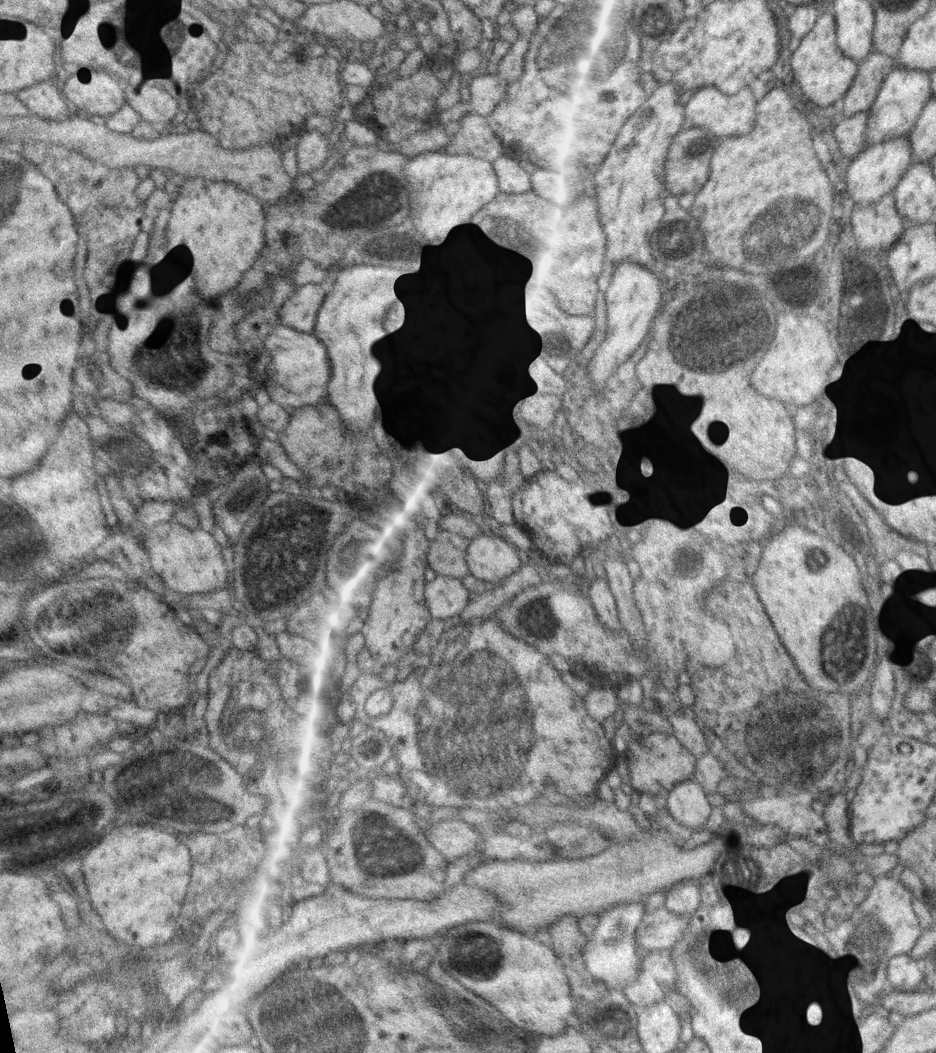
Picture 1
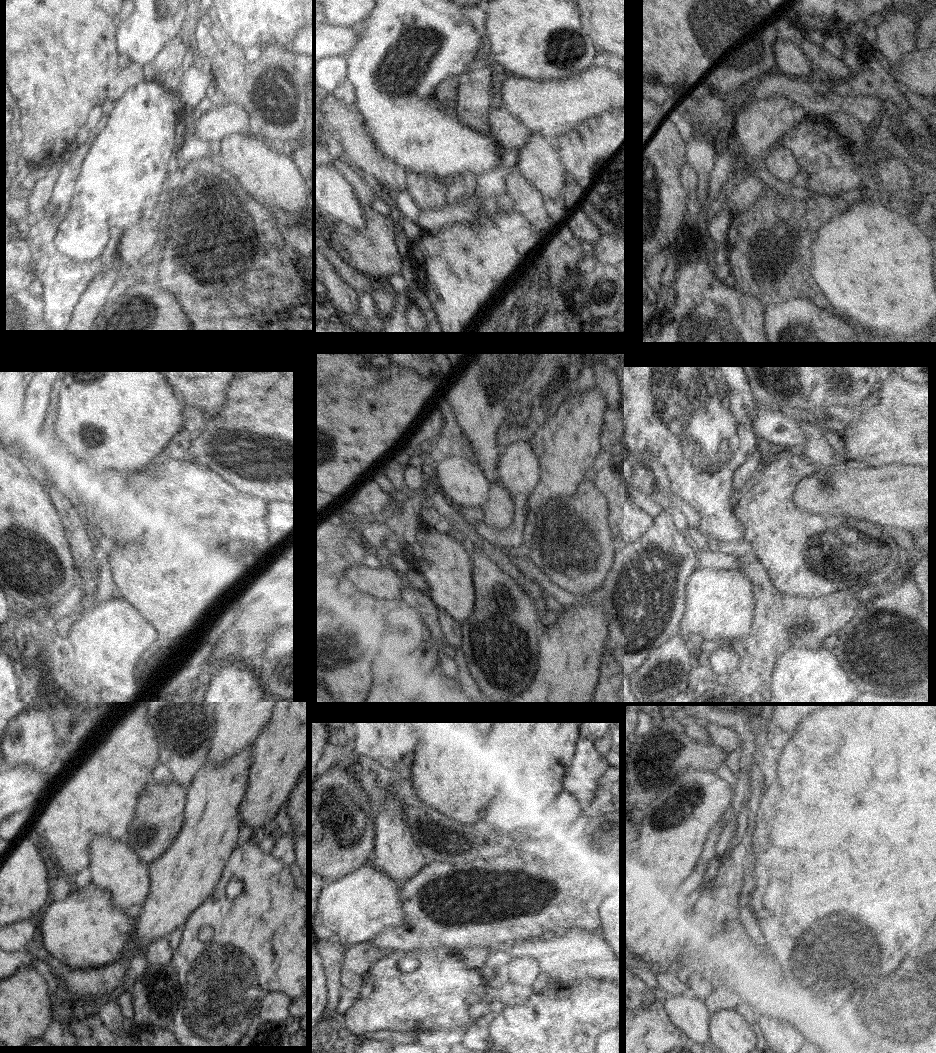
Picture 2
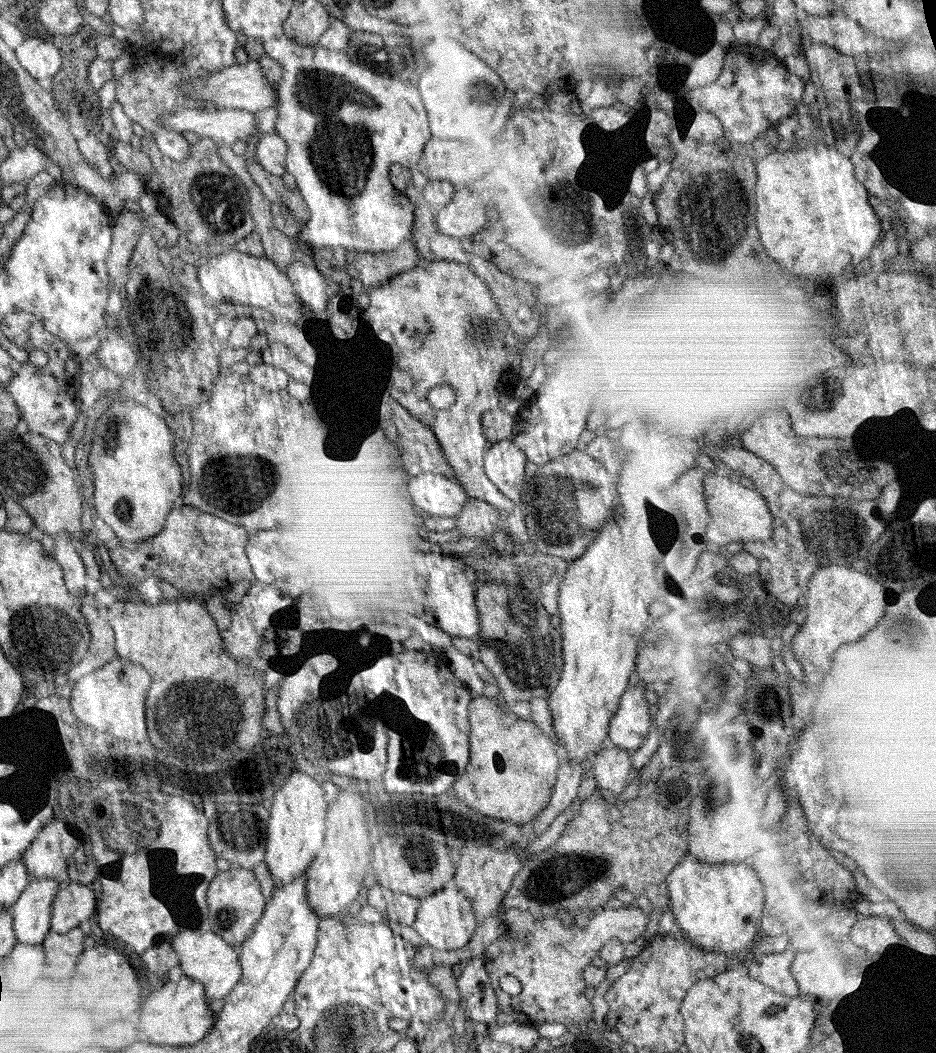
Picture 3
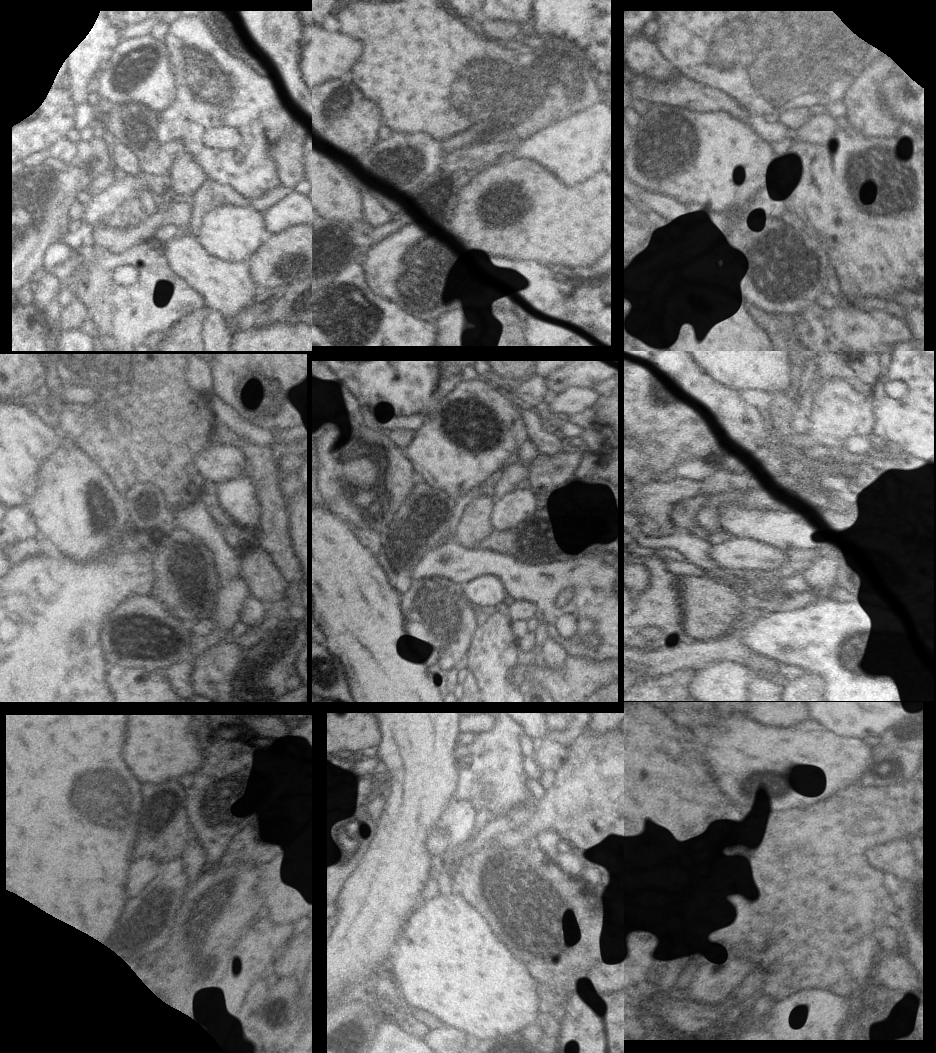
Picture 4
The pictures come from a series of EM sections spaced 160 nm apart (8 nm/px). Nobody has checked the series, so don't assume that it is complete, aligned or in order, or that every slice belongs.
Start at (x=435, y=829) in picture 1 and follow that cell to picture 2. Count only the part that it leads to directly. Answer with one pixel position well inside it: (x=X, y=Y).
(x=541, y=163)

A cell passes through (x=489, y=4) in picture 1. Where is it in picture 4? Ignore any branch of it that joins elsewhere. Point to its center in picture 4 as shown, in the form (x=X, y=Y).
(x=92, y=40)

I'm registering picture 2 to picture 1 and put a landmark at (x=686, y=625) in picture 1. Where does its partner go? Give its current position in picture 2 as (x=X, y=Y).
(x=322, y=400)

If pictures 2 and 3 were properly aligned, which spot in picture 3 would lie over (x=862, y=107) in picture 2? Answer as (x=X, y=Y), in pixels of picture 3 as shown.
(x=781, y=39)

